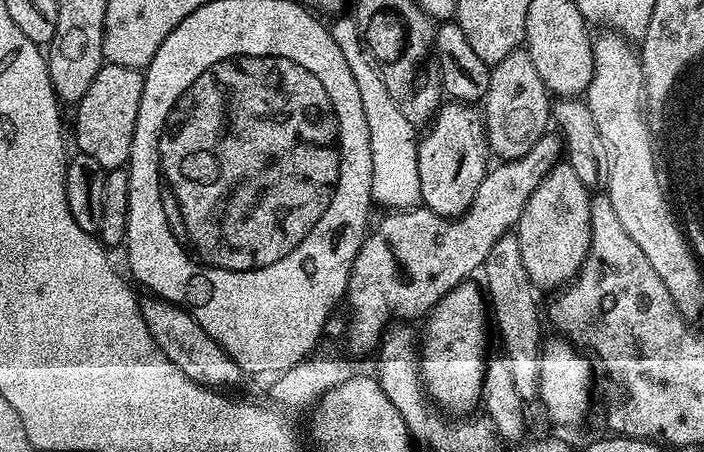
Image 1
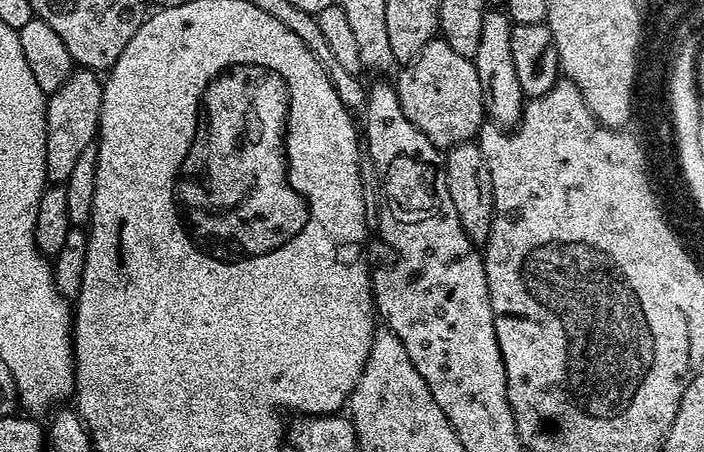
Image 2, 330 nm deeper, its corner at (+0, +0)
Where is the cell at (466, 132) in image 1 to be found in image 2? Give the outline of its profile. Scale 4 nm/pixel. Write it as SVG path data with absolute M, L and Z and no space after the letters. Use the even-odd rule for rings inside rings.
M444 39L431 40L416 59L407 61L399 72L394 87L402 114L430 138L435 148L447 150L469 143L486 123L482 82L478 82L475 63L462 58Z

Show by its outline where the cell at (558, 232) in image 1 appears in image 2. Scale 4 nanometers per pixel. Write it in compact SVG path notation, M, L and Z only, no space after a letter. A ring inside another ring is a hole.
M485 11L482 20L482 38L478 42L478 54L474 61L478 70L478 82L482 82L484 110L491 123L508 130L519 124L520 115L524 112L526 97L522 86L518 86L518 74L514 71L514 53L510 50L512 20L507 11Z

